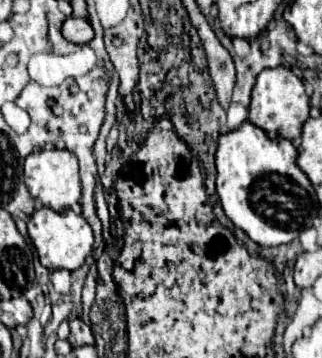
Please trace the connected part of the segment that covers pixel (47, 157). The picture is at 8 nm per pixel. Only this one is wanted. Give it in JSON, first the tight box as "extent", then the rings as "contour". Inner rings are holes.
{"extent":[24,149,82,213],"contour":[[[44,149],[40,153],[30,153],[24,163],[24,181],[34,199],[58,213],[66,213],[68,209],[72,209],[82,195],[76,155],[66,149]]]}

